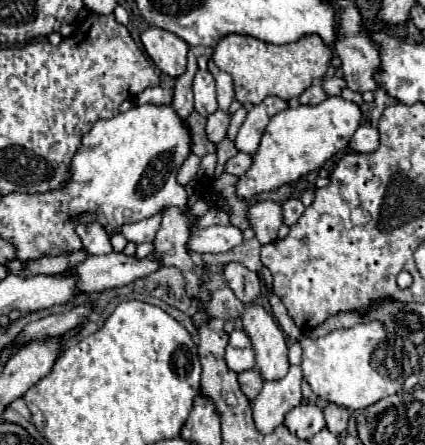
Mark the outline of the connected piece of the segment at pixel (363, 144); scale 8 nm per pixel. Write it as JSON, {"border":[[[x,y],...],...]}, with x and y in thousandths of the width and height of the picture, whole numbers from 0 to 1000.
{"border":[[[864,279],[845,283],[821,315],[821,333],[831,342],[882,342],[887,328],[892,328],[892,297],[887,288]]]}

